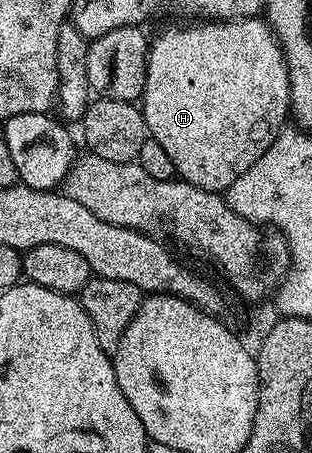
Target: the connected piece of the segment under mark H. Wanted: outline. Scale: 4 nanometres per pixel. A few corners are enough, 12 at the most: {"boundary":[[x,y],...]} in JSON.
{"boundary":[[258,16],[149,43],[140,109],[181,181],[224,192],[287,125]]}

